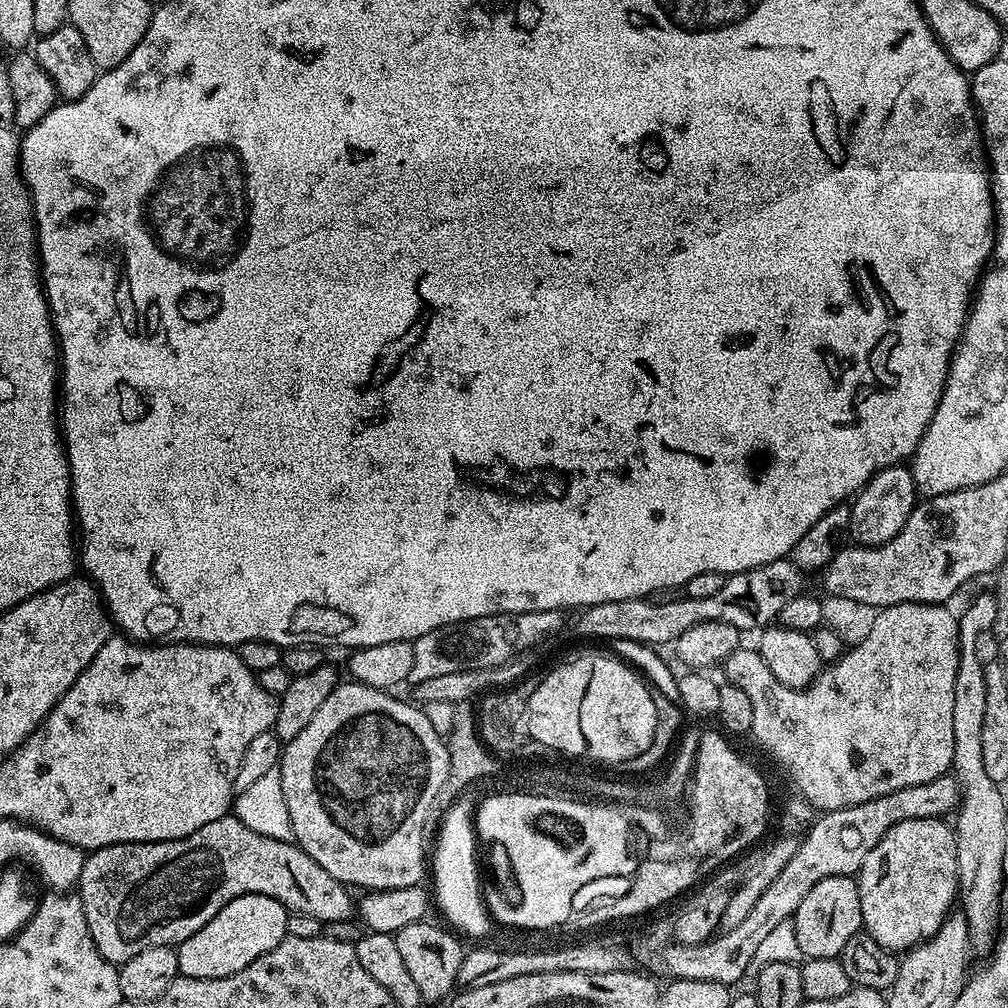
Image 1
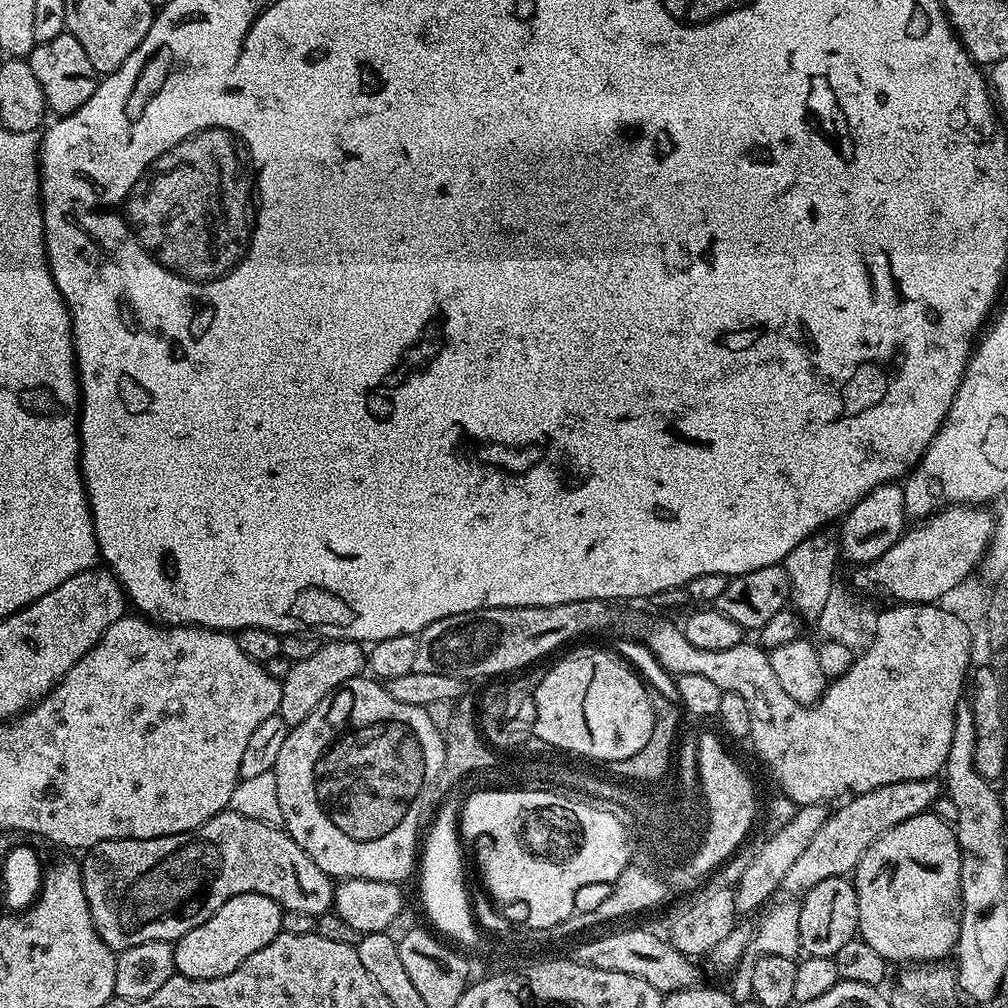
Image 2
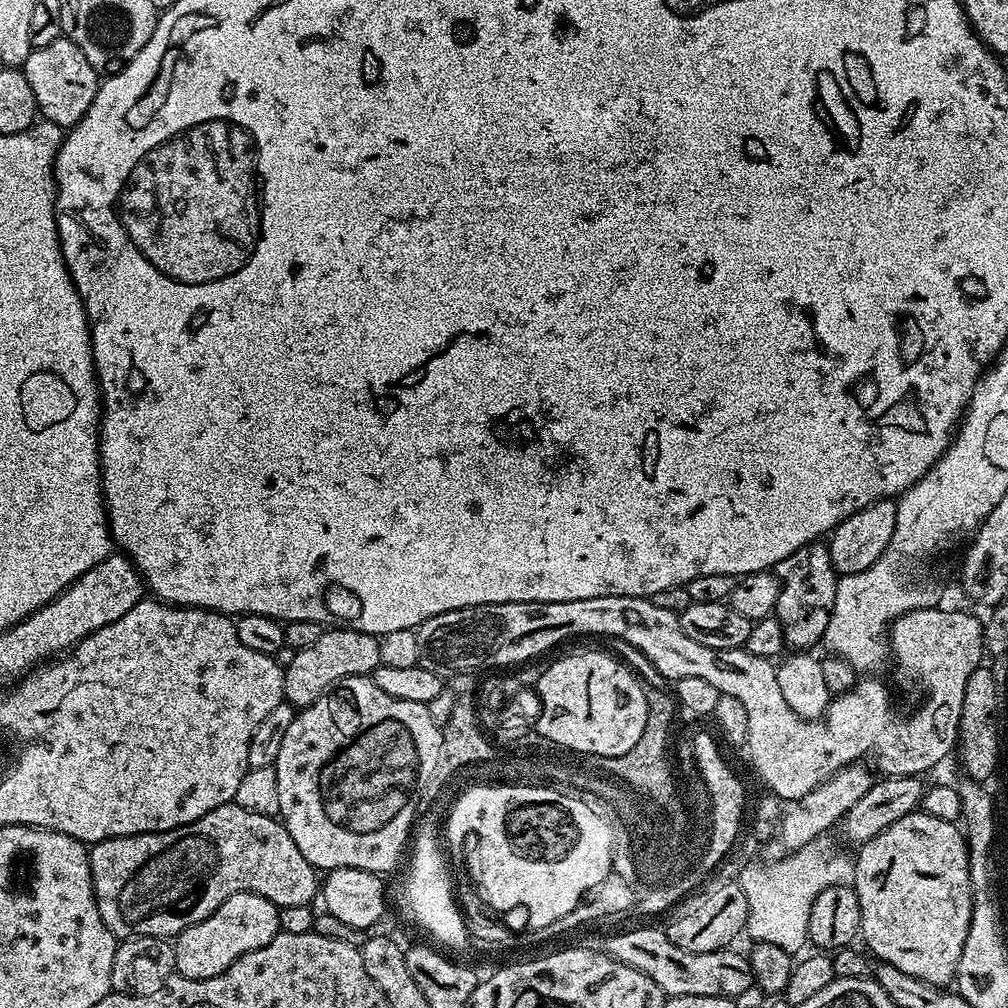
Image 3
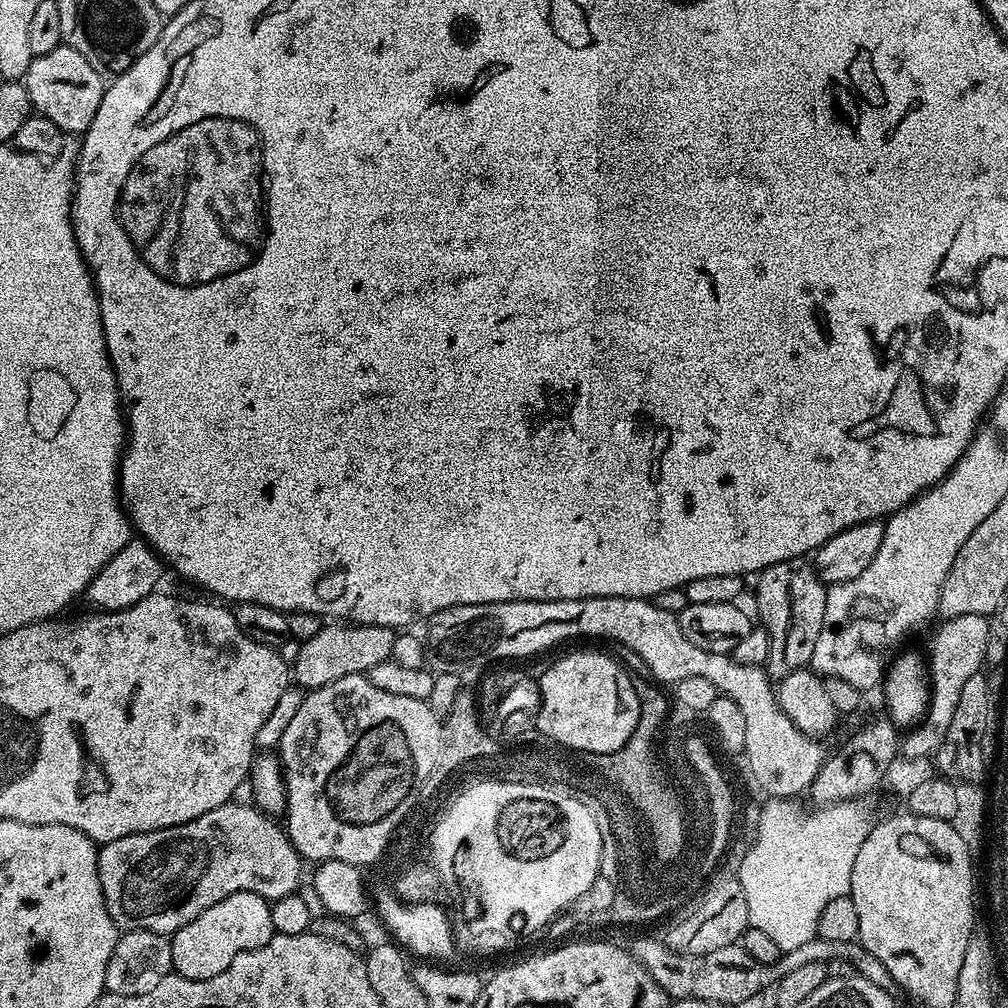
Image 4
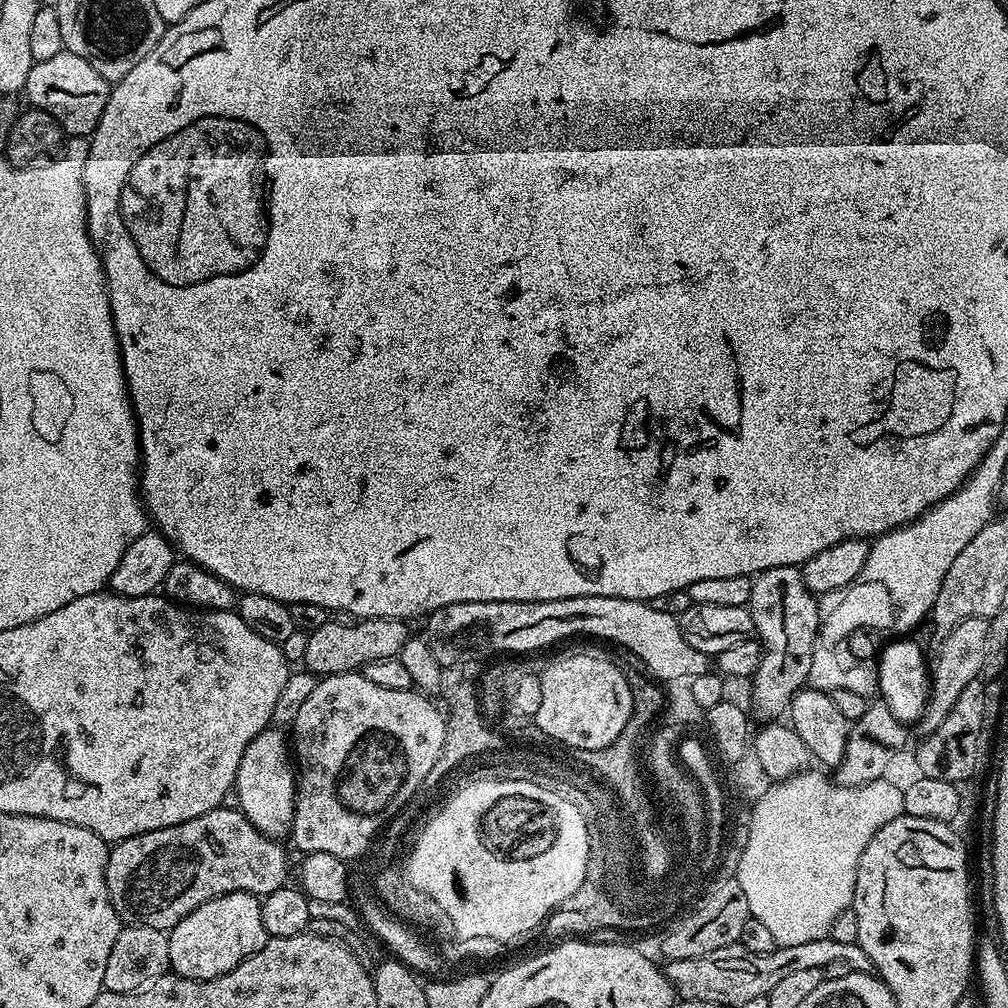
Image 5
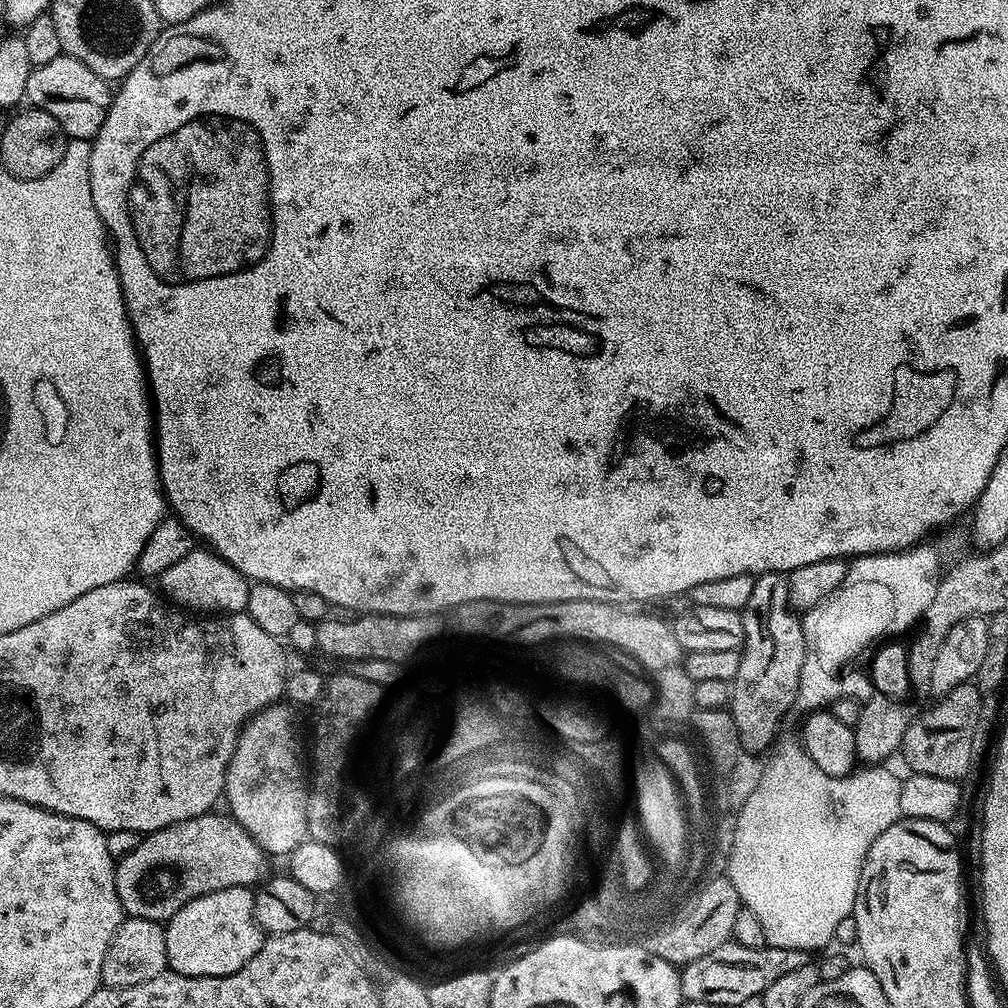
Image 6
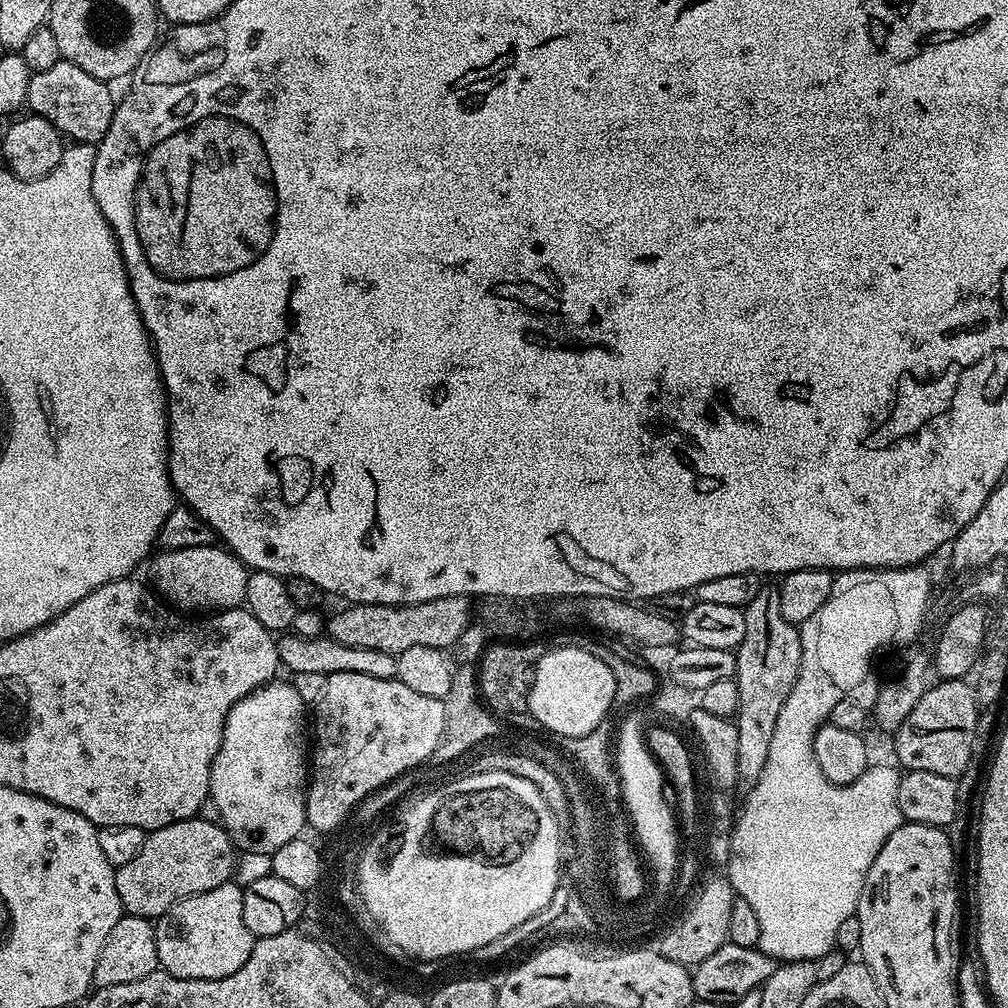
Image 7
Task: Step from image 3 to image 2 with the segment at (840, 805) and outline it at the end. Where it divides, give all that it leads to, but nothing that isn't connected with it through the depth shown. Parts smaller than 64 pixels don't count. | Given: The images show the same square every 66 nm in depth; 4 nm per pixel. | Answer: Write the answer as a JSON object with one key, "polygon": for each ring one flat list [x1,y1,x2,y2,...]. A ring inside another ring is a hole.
{"polygon":[[827,803,799,805,790,822,787,822,786,826,778,831,778,834,767,837,764,845,759,845,755,849,753,861,750,862,750,866,746,867,746,872,742,874,742,878,735,886,737,913,752,912,755,908,760,907,763,909,773,899,771,896,776,891,778,893,781,891,790,866,794,866,794,861,801,856,802,850,806,850,806,846,810,846,814,834,818,834,818,830,822,830,829,815,830,808]]}

